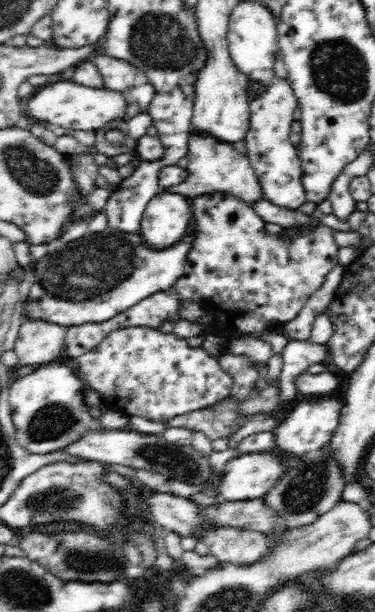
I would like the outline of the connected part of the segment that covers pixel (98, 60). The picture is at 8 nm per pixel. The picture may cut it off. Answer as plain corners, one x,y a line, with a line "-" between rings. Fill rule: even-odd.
97,54
91,58
91,61
99,69
105,89
125,92
134,86
139,72
134,64
109,55

